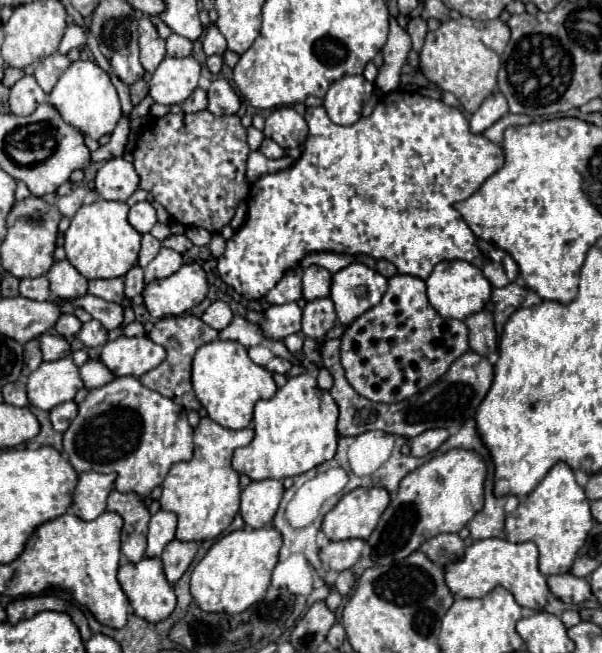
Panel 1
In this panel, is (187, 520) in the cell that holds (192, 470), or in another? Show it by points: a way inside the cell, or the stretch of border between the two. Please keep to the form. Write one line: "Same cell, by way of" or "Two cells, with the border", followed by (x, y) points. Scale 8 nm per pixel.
Same cell, by way of (205, 475), (196, 487), (190, 495)

